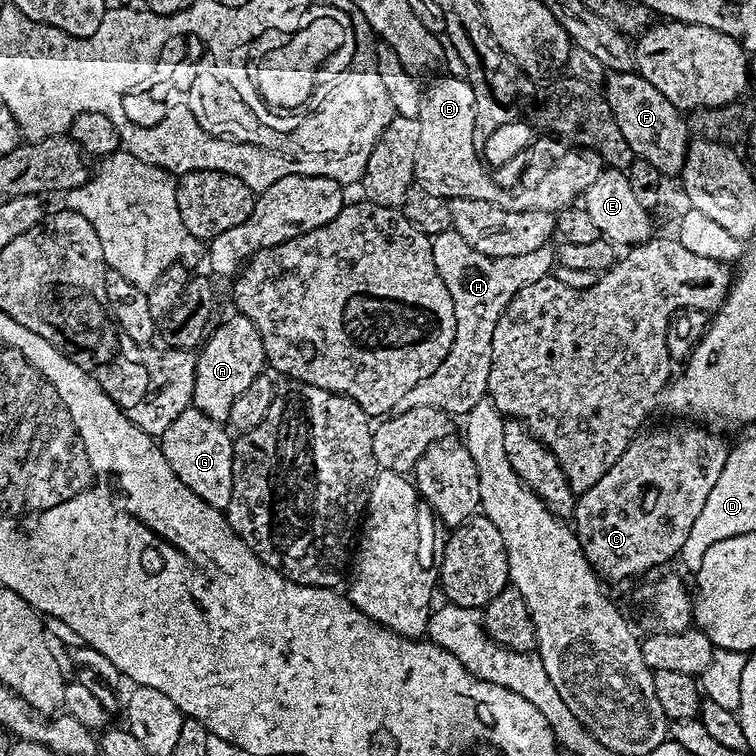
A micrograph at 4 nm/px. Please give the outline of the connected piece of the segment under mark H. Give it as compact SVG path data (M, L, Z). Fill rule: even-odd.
M453 230L434 237L432 253L438 274L442 274L442 282L446 282L446 290L450 290L450 298L454 302L454 318L460 316L456 321L456 337L434 374L430 374L430 378L422 378L414 390L403 396L398 401L396 412L405 412L414 406L434 406L443 408L453 417L464 418L479 400L485 399L490 378L494 326L498 326L498 318L518 289L530 282L538 282L553 271L557 263L556 248L549 243L531 254L487 256L471 248L462 234ZM446 254L450 254L450 262L462 270L450 268Z

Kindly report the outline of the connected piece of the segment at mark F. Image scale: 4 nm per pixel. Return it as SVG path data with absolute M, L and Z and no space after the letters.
M635 71L611 73L606 80L606 95L610 110L618 122L618 130L622 130L626 142L630 142L633 157L650 162L650 166L658 166L658 170L668 178L672 178L675 172L676 175L683 173L690 133L681 109L675 108Z

